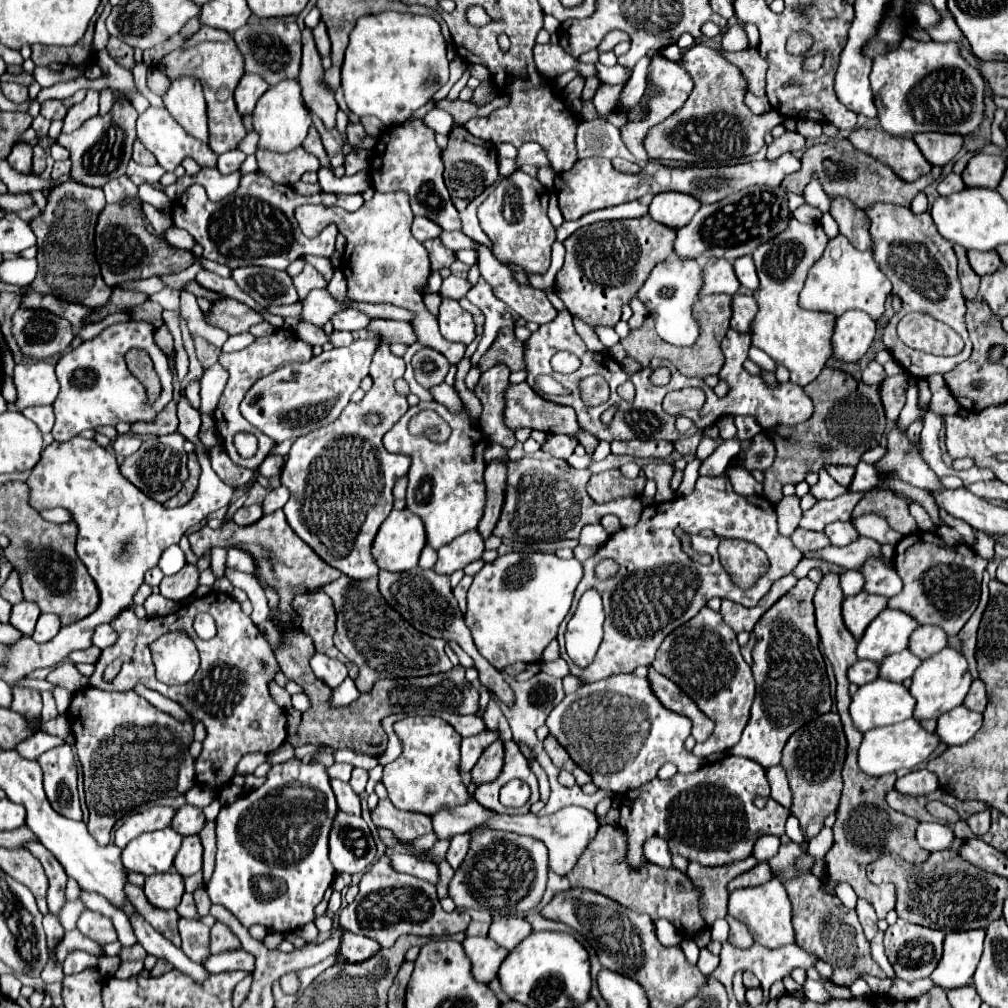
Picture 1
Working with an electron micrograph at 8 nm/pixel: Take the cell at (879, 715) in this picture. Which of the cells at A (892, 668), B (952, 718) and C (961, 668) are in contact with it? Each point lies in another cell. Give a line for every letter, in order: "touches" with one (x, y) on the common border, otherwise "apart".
A: touches (890, 680)
B: apart
C: touches (914, 702)

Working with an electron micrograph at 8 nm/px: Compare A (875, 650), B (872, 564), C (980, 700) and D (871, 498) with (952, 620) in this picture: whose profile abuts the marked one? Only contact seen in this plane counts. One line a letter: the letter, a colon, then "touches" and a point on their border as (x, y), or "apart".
A: touches (905, 613)
B: touches (897, 573)
C: apart
D: touches (911, 532)

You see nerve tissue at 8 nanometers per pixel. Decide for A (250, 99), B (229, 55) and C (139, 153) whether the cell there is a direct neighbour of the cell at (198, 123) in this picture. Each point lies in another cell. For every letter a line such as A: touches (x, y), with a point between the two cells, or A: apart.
A: apart
B: touches (205, 100)
C: apart

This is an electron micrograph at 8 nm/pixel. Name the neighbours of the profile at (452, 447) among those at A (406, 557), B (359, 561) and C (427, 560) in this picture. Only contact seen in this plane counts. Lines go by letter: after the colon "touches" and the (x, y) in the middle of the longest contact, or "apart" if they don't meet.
A: touches (421, 521)
B: touches (397, 453)
C: touches (431, 547)

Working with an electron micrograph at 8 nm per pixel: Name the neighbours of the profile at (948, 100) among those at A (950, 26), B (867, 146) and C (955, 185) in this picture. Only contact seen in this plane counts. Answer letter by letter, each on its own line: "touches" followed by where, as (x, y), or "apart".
A: touches (946, 42)
B: touches (896, 135)
C: apart

